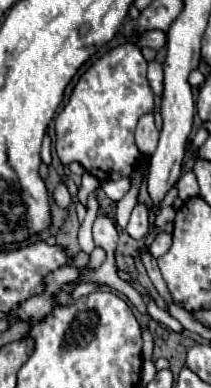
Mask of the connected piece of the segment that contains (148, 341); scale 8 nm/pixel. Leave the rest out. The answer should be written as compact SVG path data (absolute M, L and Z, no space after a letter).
M141 325L141 337L143 337L143 359L151 359L153 353L153 335L147 325Z

